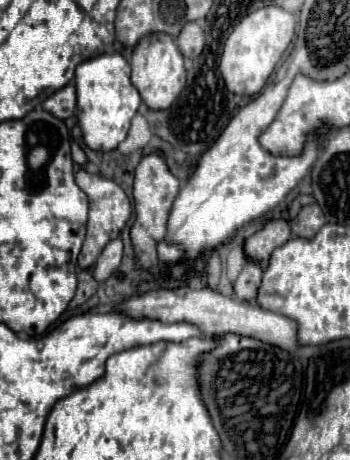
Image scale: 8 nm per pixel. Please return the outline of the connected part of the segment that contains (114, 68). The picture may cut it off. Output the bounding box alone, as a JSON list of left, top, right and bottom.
[74,54,140,150]

